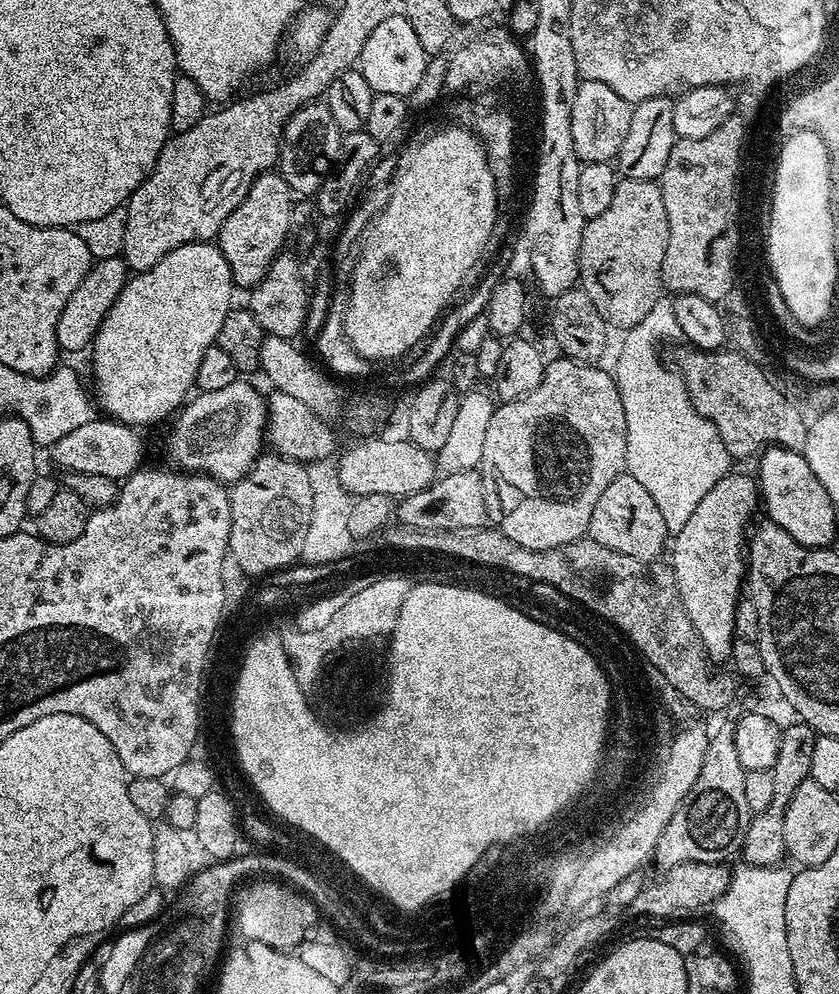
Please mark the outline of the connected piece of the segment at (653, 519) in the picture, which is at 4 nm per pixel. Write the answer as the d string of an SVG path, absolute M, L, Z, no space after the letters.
M621 474L614 478L614 482L610 482L610 486L606 486L606 490L602 490L602 494L598 494L586 536L610 550L621 552L623 556L649 562L658 559L663 552L665 555L670 533L664 525L664 519L658 514L658 508L654 506L654 500L643 489L638 478Z

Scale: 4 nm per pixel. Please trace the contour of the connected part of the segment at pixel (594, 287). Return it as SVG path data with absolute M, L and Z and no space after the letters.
M617 179L614 199L610 207L598 214L598 218L588 220L582 230L580 242L580 279L579 287L590 294L594 310L602 314L604 323L610 327L633 328L654 310L662 298L662 262L666 258L668 223L666 222L666 202L662 202L662 190L655 180Z

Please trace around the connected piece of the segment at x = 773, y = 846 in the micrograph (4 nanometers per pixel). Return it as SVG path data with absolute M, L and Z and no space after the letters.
M795 722L787 729L786 727L780 733L780 745L778 746L778 758L774 762L774 766L770 769L773 780L772 802L767 808L757 811L752 817L753 820L747 821L746 827L742 832L742 840L744 836L744 856L749 865L757 868L770 868L781 863L780 859L785 859L784 839L782 838L782 822L784 821L784 807L790 802L790 798L794 794L794 790L798 790L798 786L802 786L802 782L809 779L812 774L812 759L814 758L814 742L817 733L803 722Z

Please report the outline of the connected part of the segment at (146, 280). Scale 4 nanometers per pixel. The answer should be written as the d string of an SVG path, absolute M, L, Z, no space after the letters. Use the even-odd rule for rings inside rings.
M212 242L178 246L145 272L135 273L128 279L90 345L92 376L96 379L94 400L99 411L101 408L105 417L129 426L156 424L167 416L175 417L196 388L202 354L213 348L218 330L222 330L222 322L226 322L234 307L232 292L230 266L219 247Z

